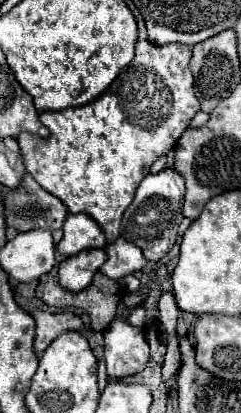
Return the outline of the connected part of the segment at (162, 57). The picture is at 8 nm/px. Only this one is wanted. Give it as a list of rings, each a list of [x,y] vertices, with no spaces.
[[[138,41],[134,59],[120,71],[122,75],[112,81],[106,93],[88,105],[40,115],[40,121],[50,129],[48,139],[40,139],[32,133],[18,135],[28,173],[40,183],[40,187],[62,199],[70,213],[86,213],[96,219],[104,229],[108,243],[120,235],[122,215],[132,203],[138,183],[150,173],[150,165],[176,145],[192,117],[200,111],[200,101],[194,95],[194,77],[188,67],[190,57],[192,49],[184,43],[154,45],[150,41]]]

